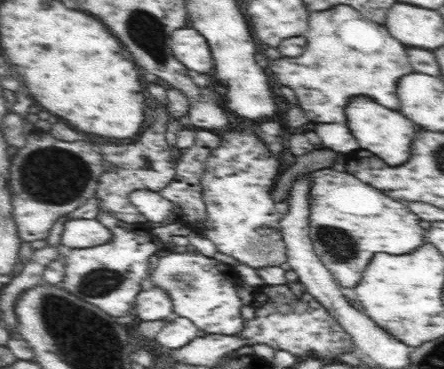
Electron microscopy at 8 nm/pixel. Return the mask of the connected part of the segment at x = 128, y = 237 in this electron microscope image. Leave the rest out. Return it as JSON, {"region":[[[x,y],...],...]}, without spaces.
{"region":[[[101,210],[96,219],[114,236],[106,244],[83,249],[59,244],[56,247],[61,254],[58,261],[65,267],[65,279],[58,285],[113,317],[123,317],[131,311],[137,299],[136,295],[141,291],[141,282],[148,276],[149,257],[154,255],[161,245],[151,232],[135,229],[133,224],[115,218],[107,210]]]}

